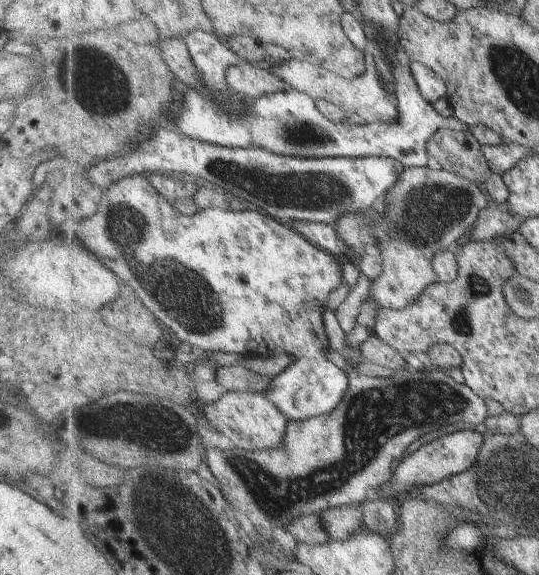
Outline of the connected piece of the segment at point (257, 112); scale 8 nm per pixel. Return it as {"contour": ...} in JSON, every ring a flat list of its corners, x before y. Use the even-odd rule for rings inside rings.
{"contour":[[196,29,188,33,185,38,188,53,192,61,196,63,196,69,202,77,202,83,190,85,186,88,180,107,171,113,172,129,179,134,184,134,190,139,206,141,212,145,222,145,222,147,232,148,262,148,275,154,286,156,296,156,300,158,328,158,328,157,394,157,398,159,404,168,419,167,428,165,428,143,434,137,434,133,440,129,452,129,455,131,467,131,467,126,450,117,442,117,428,100,422,95,410,67,411,59,402,48,402,51,392,51,394,59,394,77,396,77,396,109,398,109,398,119,394,123,355,125,348,123,334,123,324,112,318,108,317,101,310,95,299,91,297,88,285,88,284,91,270,91,258,99,248,99,237,93,227,81,226,71,230,65,240,63,241,59,228,47,225,41,218,36],[242,99,244,115,236,115,236,107,230,105,230,101]]}

